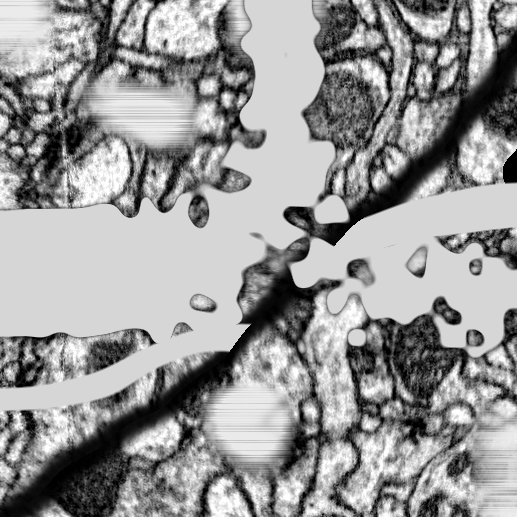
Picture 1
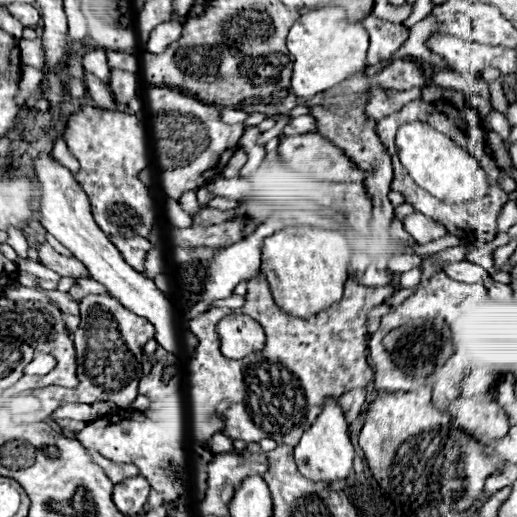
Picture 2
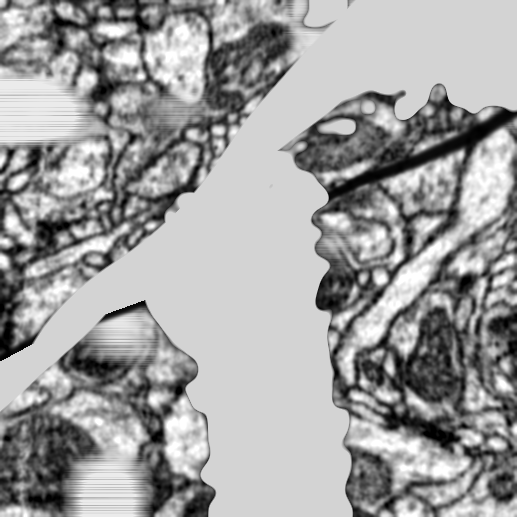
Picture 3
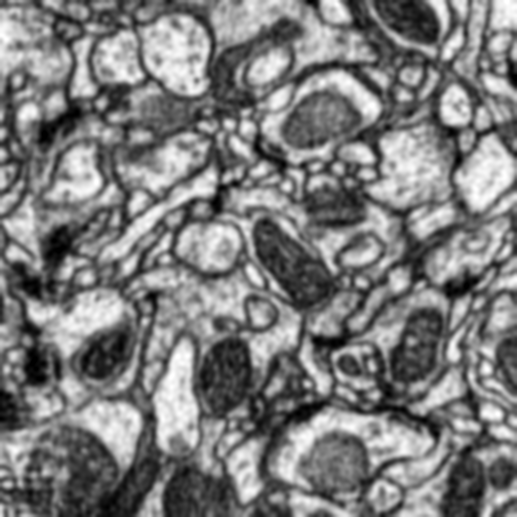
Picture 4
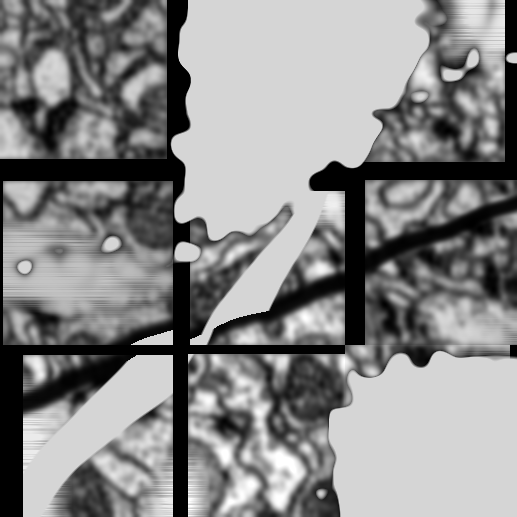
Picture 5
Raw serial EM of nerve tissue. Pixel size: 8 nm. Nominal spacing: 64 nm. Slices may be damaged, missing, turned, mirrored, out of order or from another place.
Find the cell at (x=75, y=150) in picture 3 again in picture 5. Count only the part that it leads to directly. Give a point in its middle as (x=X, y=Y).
(x=468, y=200)

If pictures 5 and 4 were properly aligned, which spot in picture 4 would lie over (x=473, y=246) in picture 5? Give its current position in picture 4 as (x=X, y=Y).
(x=64, y=258)

